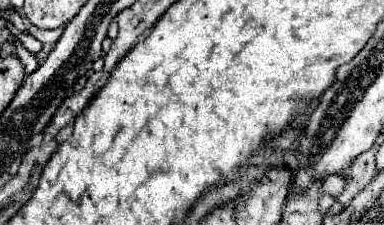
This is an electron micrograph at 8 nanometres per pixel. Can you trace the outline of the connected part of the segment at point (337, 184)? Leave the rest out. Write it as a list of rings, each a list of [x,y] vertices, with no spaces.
[[[329,175],[321,182],[321,192],[323,194],[339,195],[344,189],[345,179],[338,175]]]

